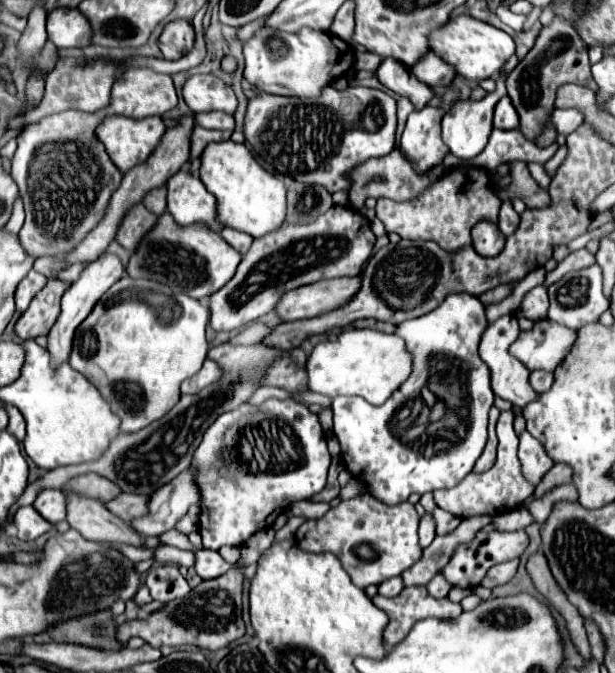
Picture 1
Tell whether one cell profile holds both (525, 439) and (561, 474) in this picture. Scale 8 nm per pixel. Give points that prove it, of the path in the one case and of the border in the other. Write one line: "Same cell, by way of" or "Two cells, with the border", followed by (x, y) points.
Two cells, with the border (536, 488), (537, 485), (539, 485), (539, 483), (543, 480), (543, 477), (551, 470), (551, 467), (553, 467), (554, 463)

